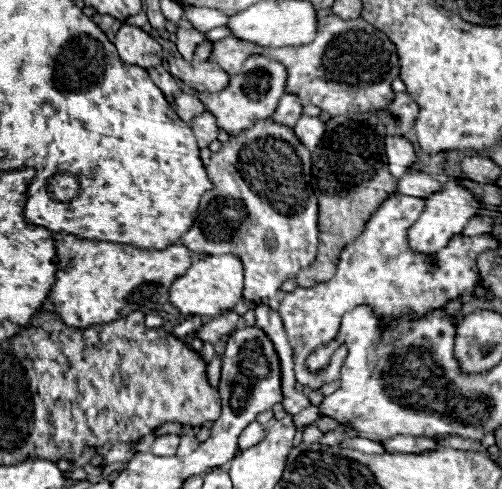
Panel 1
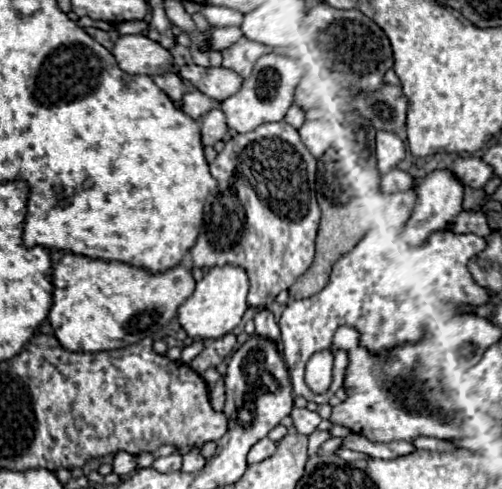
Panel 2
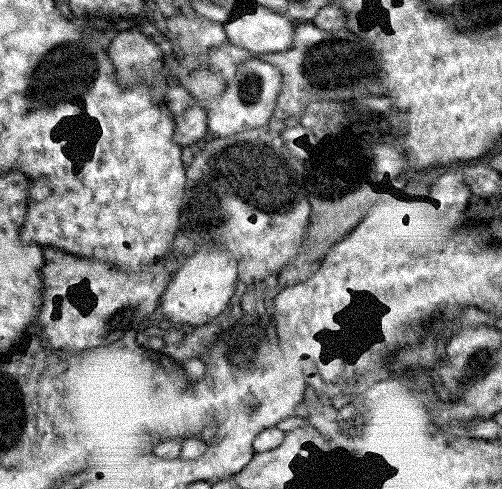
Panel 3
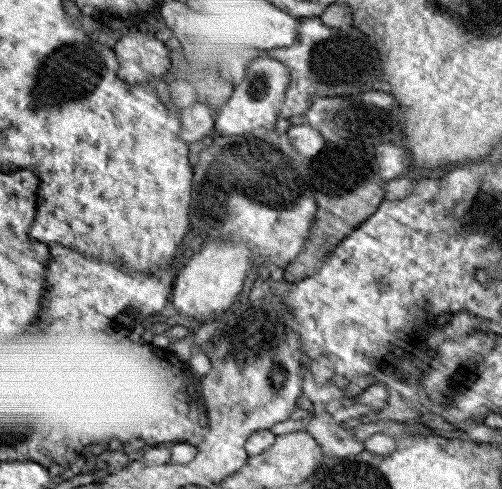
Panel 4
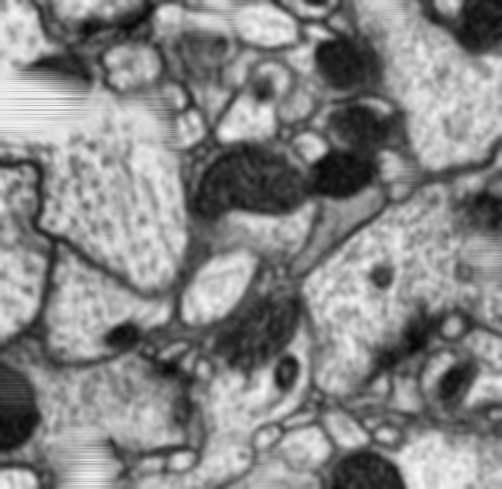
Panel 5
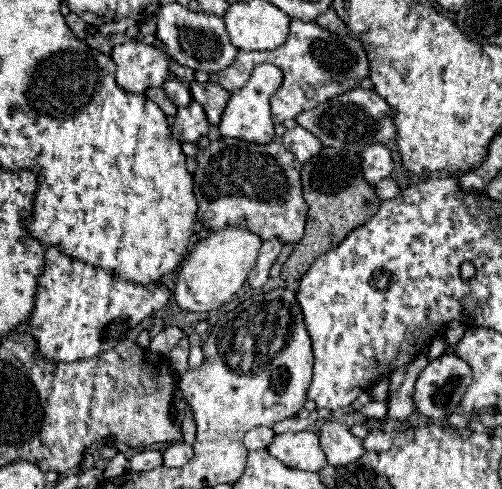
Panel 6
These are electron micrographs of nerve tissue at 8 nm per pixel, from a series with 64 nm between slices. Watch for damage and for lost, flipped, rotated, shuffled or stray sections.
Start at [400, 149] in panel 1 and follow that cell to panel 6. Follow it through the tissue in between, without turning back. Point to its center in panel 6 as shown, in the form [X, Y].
[377, 159]

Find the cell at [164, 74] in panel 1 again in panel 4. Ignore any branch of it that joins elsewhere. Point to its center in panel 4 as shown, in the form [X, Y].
[161, 83]

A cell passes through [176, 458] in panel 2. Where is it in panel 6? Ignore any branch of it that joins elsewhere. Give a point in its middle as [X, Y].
[146, 460]

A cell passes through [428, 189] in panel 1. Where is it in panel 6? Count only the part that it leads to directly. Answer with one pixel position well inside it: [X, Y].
[387, 189]

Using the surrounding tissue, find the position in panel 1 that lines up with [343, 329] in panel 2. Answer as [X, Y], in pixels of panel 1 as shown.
[350, 319]

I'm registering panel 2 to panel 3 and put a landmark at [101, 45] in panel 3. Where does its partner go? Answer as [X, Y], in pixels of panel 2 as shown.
[104, 49]

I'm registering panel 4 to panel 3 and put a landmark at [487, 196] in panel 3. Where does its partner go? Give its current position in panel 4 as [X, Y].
[495, 192]

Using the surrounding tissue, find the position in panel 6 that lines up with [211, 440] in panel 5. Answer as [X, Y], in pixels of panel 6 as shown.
[207, 437]

